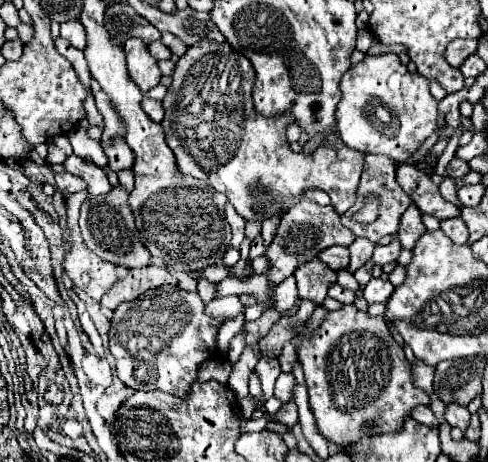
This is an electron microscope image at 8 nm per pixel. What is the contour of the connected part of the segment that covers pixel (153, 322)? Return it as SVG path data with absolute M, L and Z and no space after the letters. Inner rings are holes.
M180 286L148 290L142 298L120 304L110 328L110 352L116 358L118 378L134 390L162 390L186 398L200 366L218 356L216 336L226 320L226 316L208 316L198 292L186 292Z

